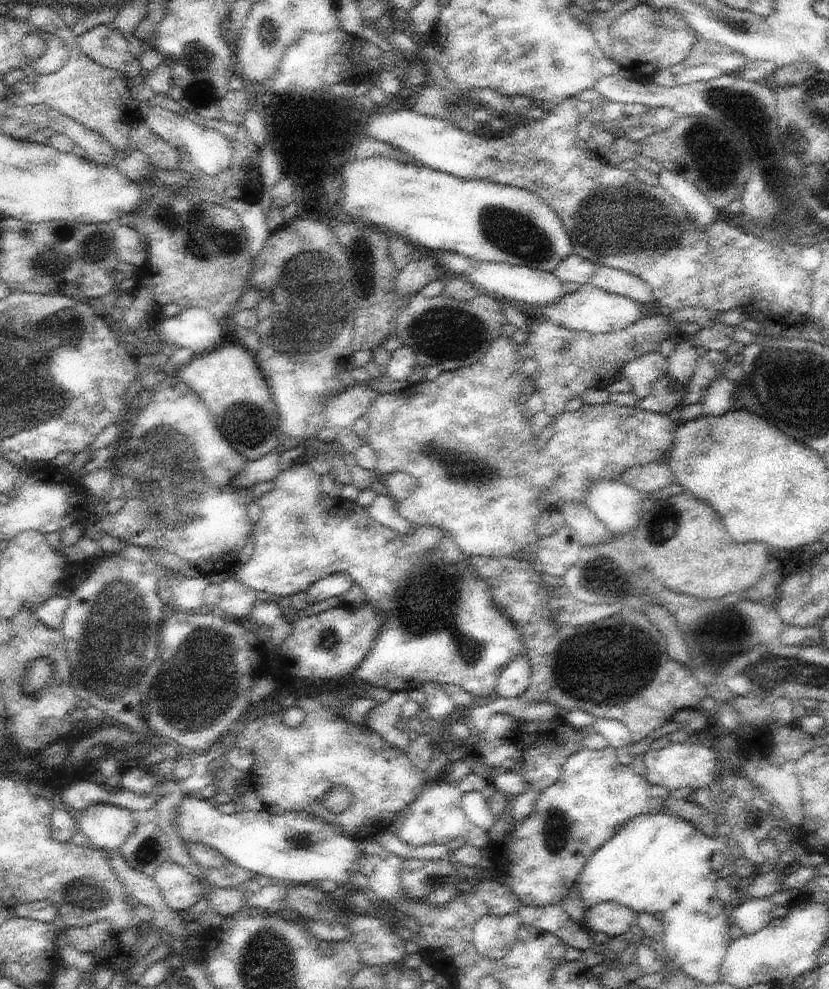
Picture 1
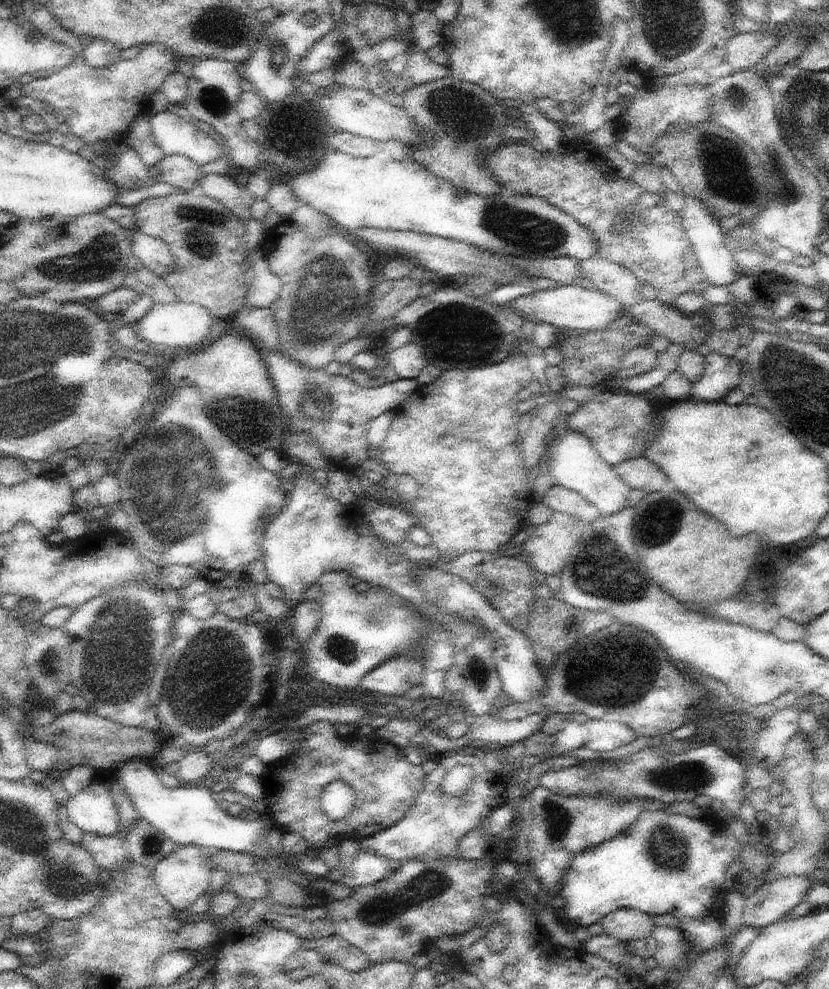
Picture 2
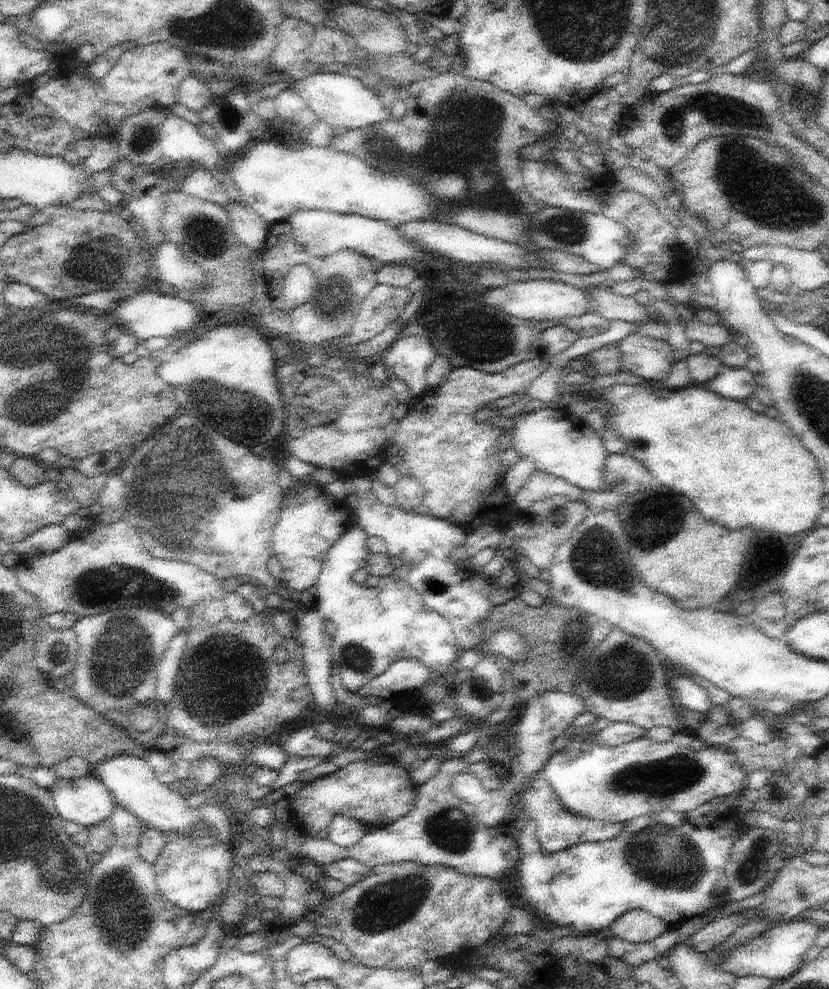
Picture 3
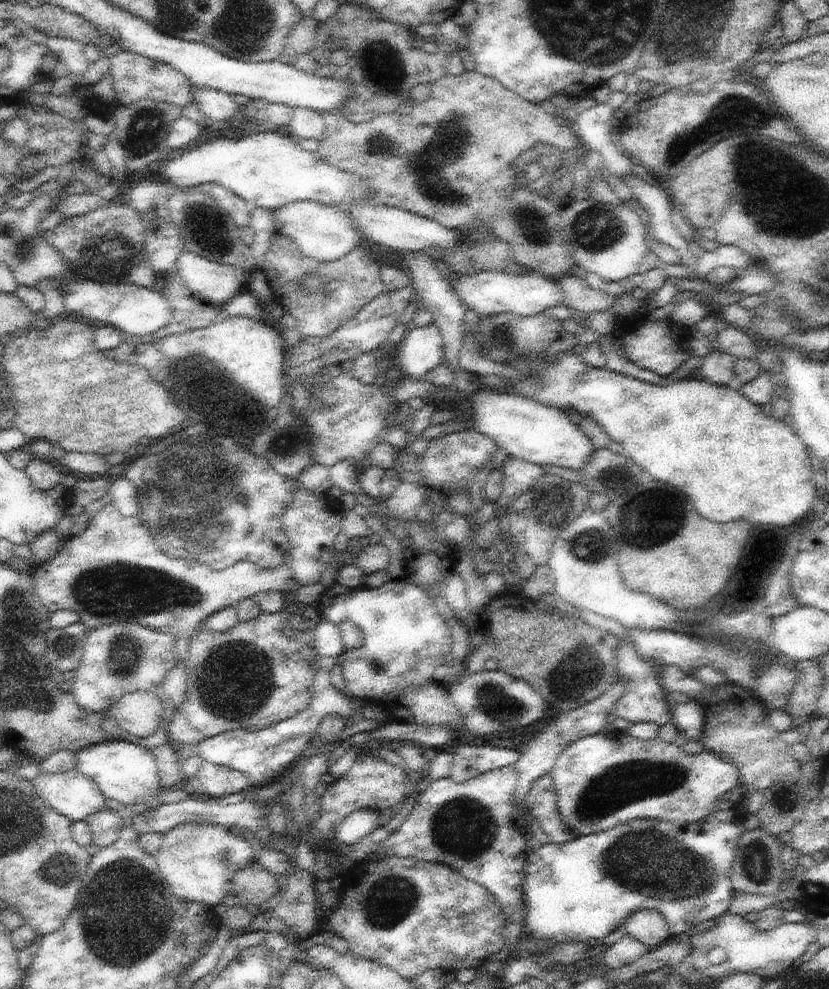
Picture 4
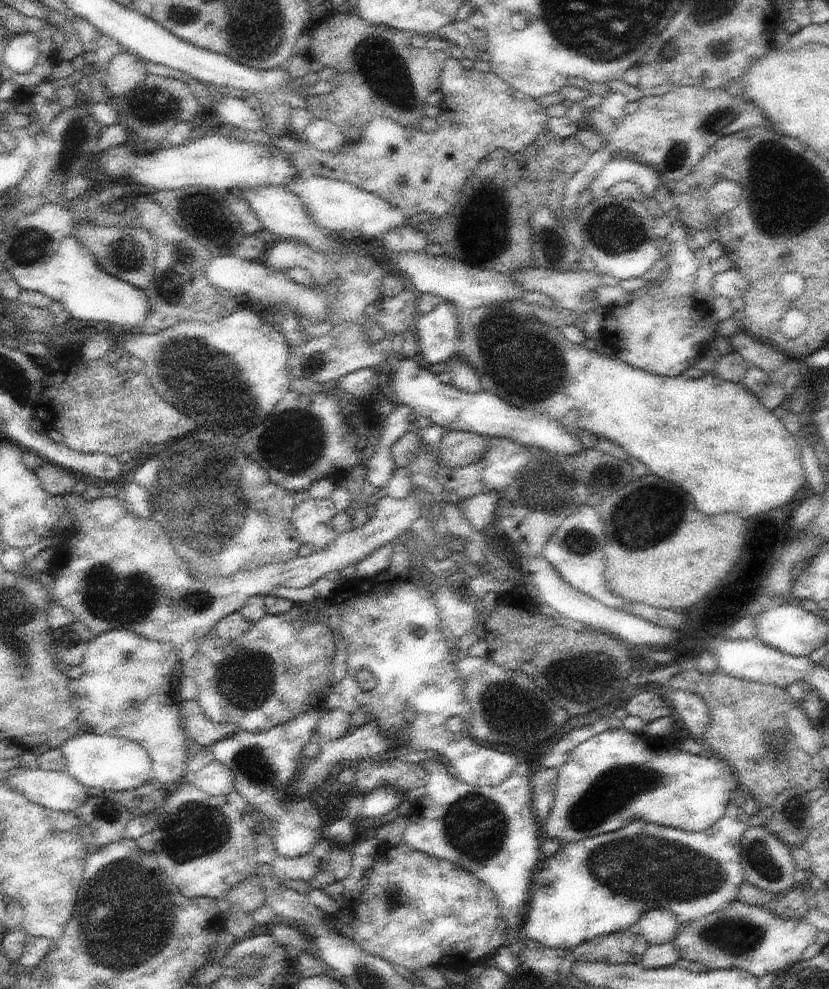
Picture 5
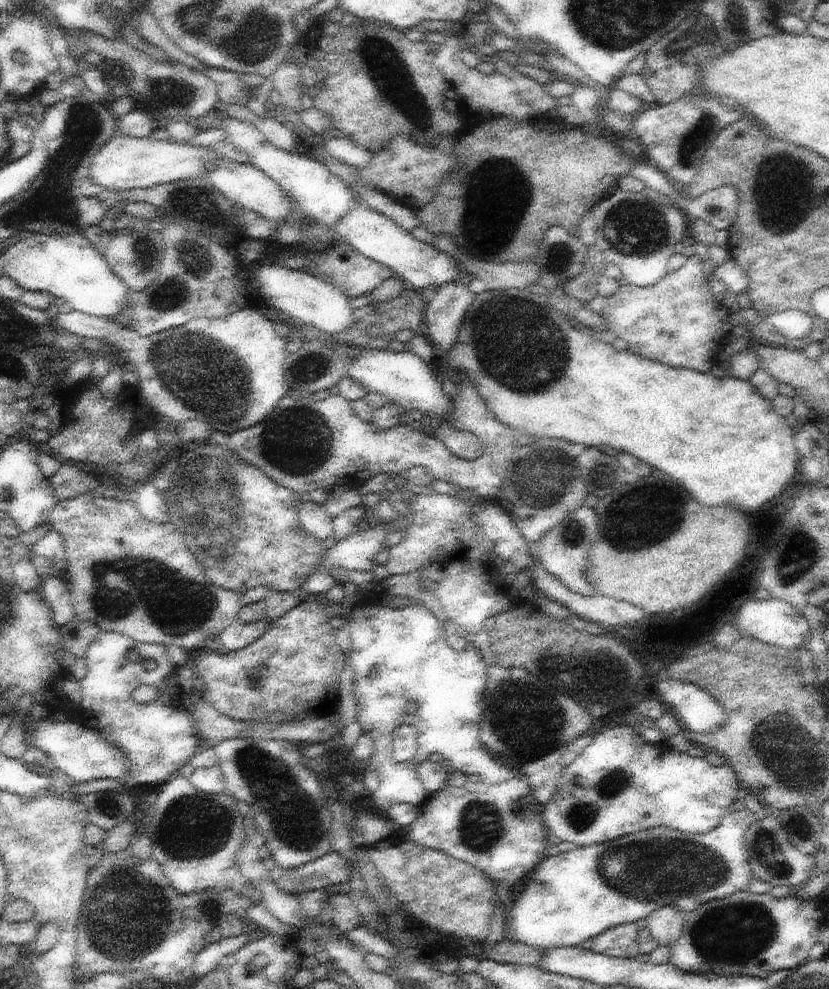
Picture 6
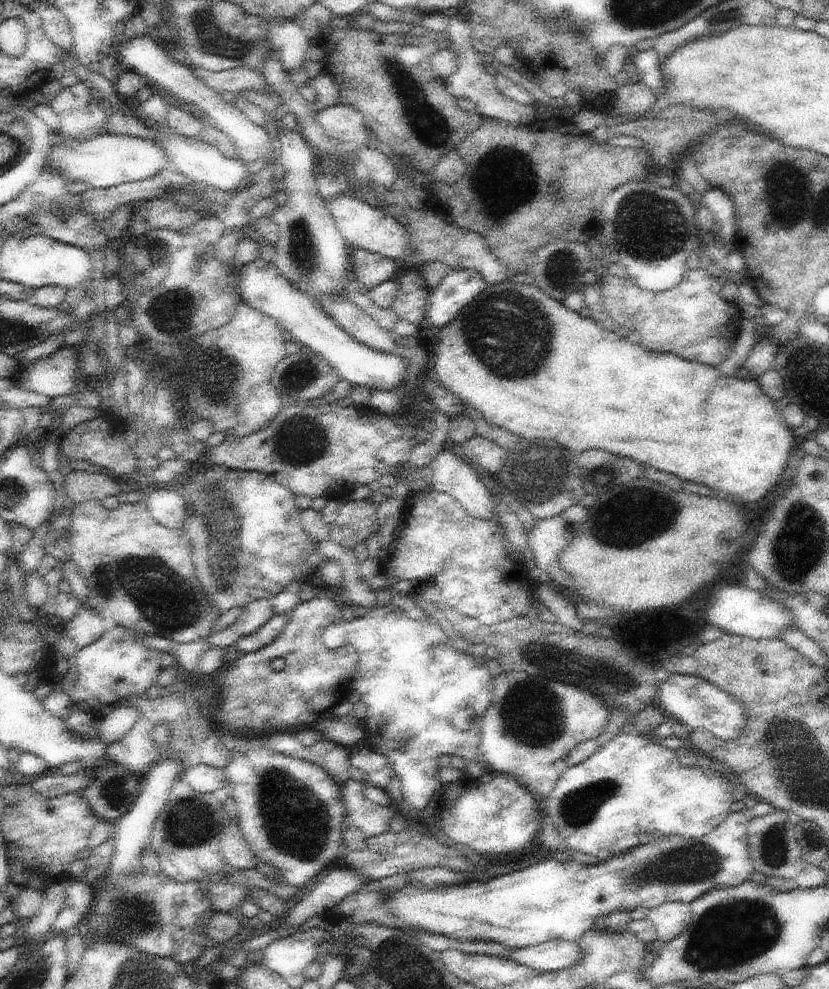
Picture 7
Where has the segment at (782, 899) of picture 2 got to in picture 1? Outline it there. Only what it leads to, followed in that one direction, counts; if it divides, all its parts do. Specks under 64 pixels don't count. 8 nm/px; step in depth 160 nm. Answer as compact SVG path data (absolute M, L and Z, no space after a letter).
M750 897L733 910L730 919L742 929L744 935L751 935L762 930L773 919L772 912L777 906L770 897Z

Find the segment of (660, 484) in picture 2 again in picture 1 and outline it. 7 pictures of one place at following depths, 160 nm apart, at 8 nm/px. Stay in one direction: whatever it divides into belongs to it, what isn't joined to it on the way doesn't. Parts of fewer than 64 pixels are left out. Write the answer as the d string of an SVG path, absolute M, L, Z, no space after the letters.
M665 460L651 462L647 465L636 465L625 470L620 478L641 493L656 492L676 482L674 473Z

